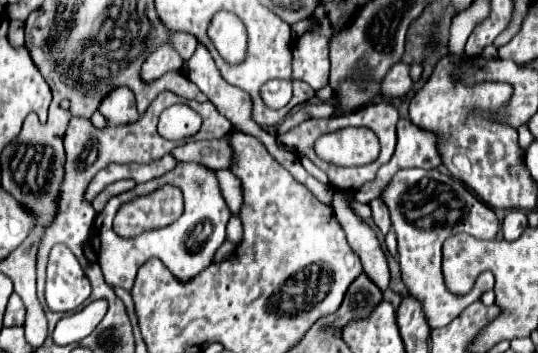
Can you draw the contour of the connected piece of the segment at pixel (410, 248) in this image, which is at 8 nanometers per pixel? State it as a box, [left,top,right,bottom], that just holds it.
[382,170,500,328]

